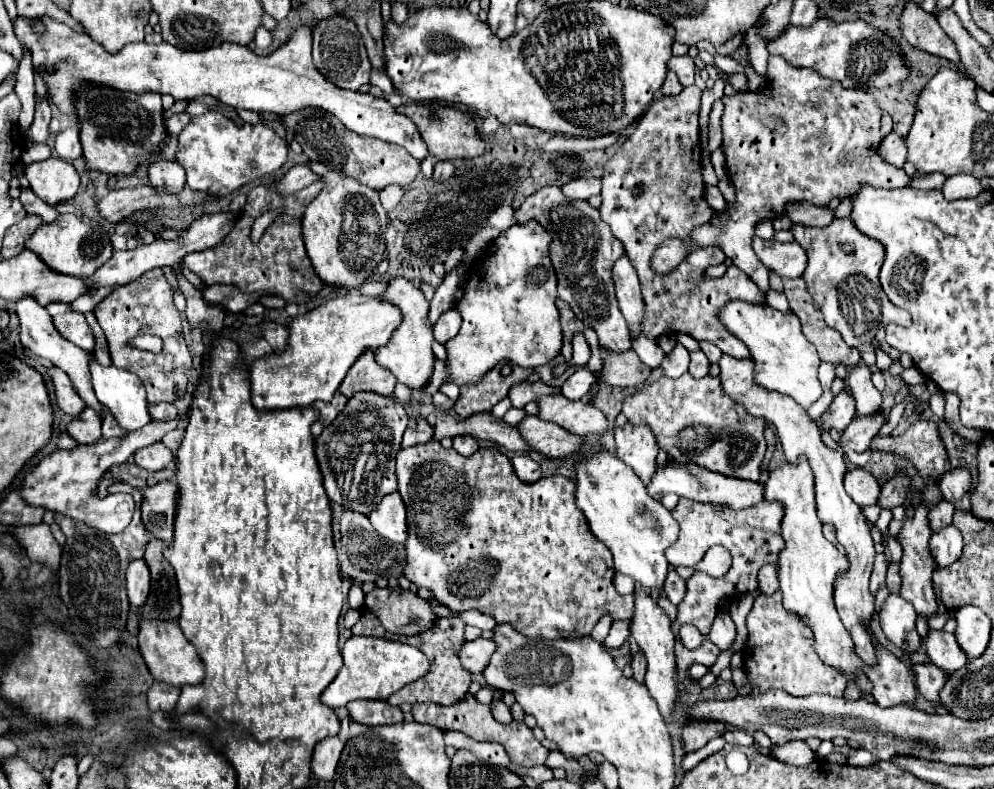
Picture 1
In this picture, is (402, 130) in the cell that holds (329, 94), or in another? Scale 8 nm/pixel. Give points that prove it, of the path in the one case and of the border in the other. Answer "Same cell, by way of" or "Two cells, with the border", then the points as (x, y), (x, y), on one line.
Same cell, by way of (368, 113), (389, 132)

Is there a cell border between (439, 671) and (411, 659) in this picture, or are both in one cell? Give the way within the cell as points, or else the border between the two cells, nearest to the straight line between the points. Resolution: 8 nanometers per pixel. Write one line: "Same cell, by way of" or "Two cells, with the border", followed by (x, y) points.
Two cells, with the border (388, 701), (388, 698), (394, 692), (426, 676), (431, 666), (430, 660), (427, 659), (423, 652), (398, 640), (396, 637)

